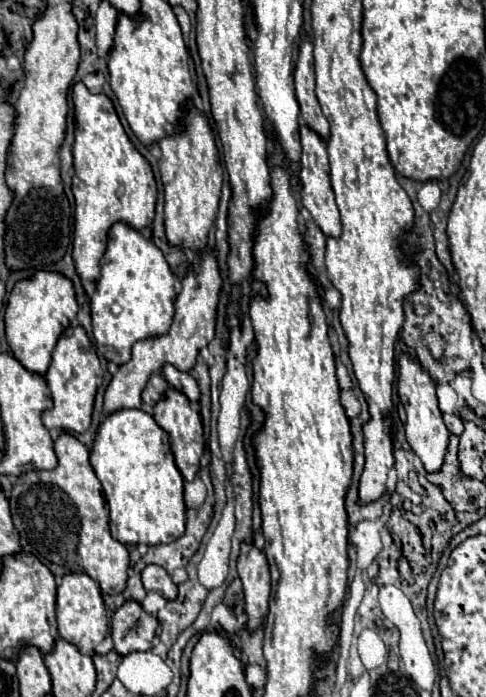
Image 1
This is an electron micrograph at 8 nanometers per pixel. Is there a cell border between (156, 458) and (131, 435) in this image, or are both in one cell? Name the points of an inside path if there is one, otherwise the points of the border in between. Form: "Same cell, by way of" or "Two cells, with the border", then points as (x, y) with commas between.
Same cell, by way of (142, 448)

